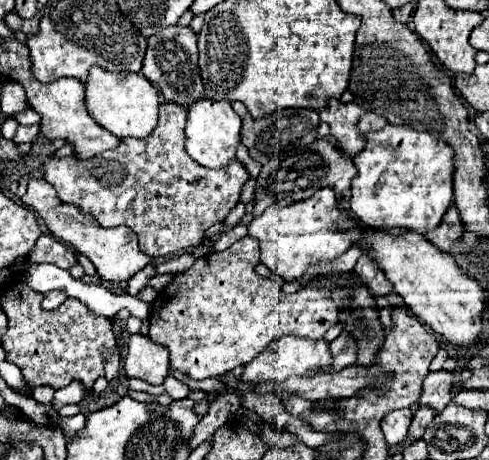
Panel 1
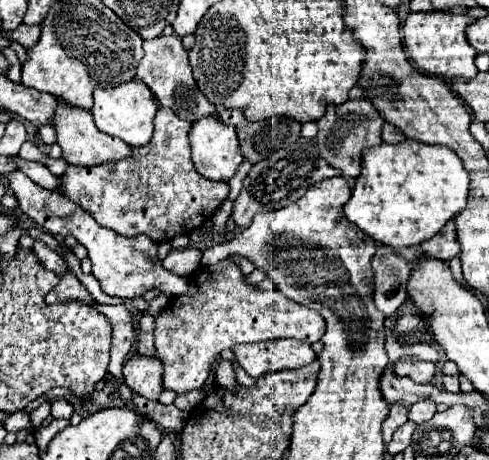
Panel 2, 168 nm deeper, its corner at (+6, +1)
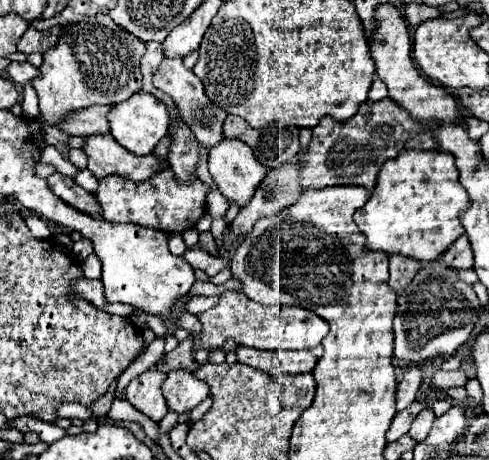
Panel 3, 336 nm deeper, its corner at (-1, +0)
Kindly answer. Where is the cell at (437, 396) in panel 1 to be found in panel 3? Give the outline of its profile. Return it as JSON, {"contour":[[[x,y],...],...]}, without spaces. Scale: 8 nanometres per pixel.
{"contour":[[[428,407],[428,409],[424,409],[418,417],[416,417],[416,421],[412,423],[412,427],[410,427],[410,431],[408,431],[408,435],[416,441],[416,443],[420,443],[420,441],[424,441],[426,437],[428,437],[428,433],[430,433],[430,427],[432,427],[432,423],[434,423],[434,419],[436,419],[436,415],[434,415],[434,411]]]}

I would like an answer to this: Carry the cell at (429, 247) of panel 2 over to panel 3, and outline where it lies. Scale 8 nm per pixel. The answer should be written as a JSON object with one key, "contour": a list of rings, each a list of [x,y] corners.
{"contour":[[[462,235],[444,255],[442,261],[452,269],[472,269],[472,247],[468,237]]]}

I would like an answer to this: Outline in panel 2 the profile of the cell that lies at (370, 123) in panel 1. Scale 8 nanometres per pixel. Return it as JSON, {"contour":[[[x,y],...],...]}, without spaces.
{"contour":[[[387,122],[383,124],[381,138],[383,138],[383,142],[401,142],[401,140],[405,140],[405,136],[393,124],[387,124]]]}

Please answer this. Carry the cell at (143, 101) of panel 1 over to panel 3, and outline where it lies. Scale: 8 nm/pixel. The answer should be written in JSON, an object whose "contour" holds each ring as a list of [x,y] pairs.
{"contour":[[[140,91],[136,95],[132,95],[128,101],[116,105],[110,113],[108,113],[108,121],[110,121],[110,133],[112,137],[130,153],[134,155],[150,155],[154,151],[154,147],[160,143],[162,137],[168,135],[168,111],[166,105],[156,99],[152,93]]]}

